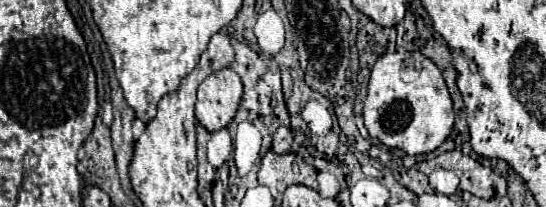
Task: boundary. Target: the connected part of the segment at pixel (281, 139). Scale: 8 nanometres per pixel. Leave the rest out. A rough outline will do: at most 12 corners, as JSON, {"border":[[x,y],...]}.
{"border":[[279,126],[273,134],[273,152],[287,154],[293,144],[289,128]]}

